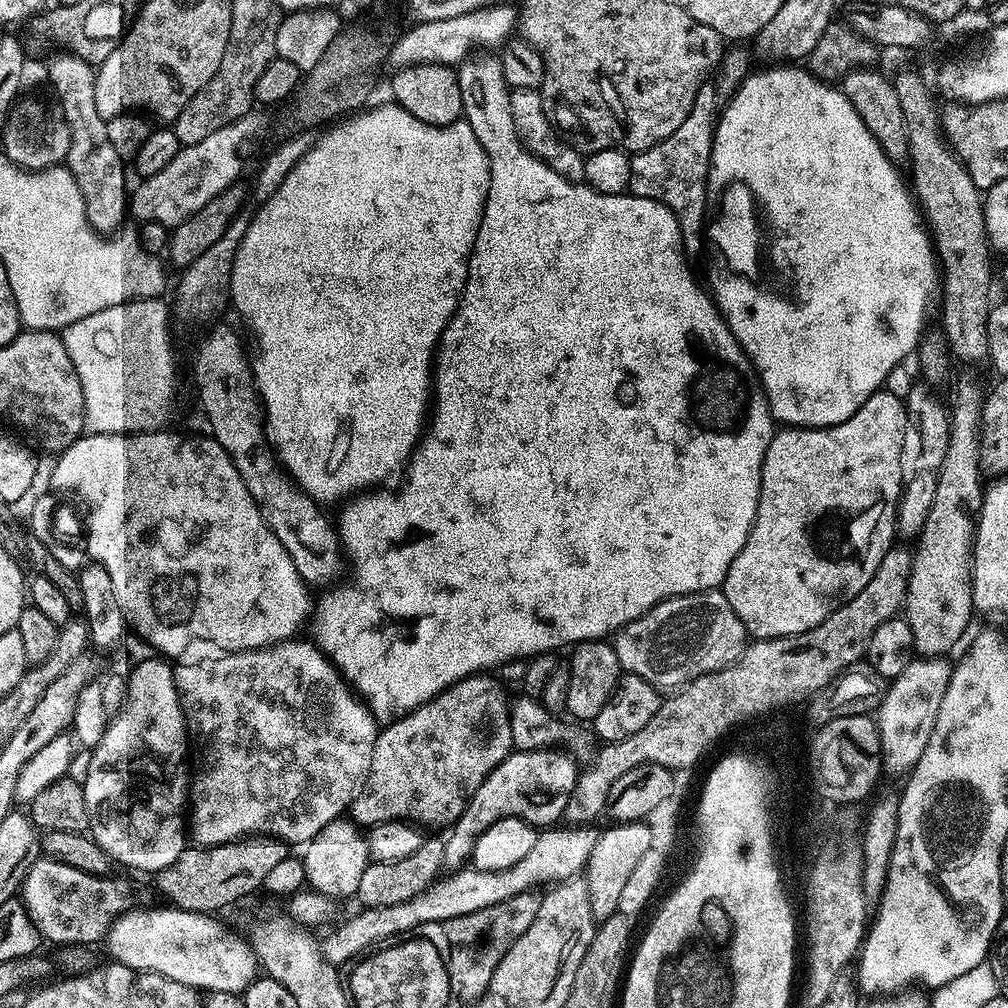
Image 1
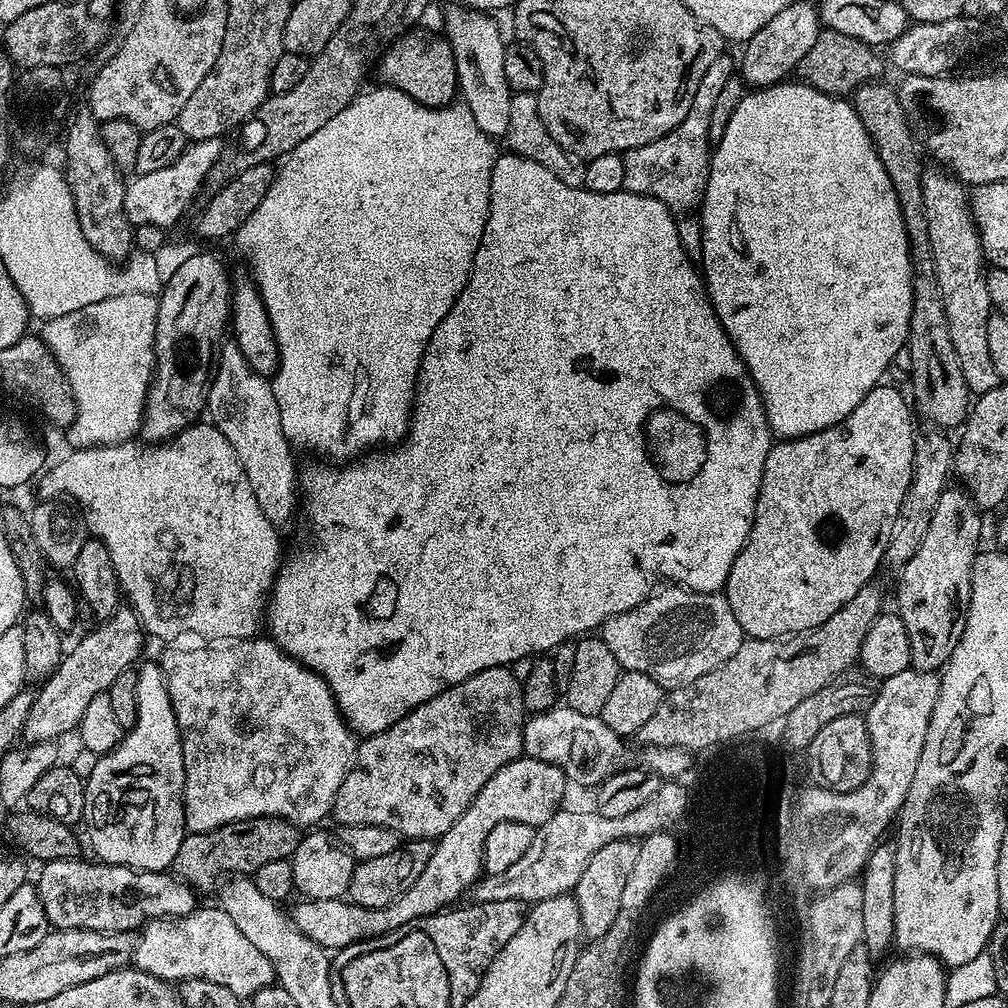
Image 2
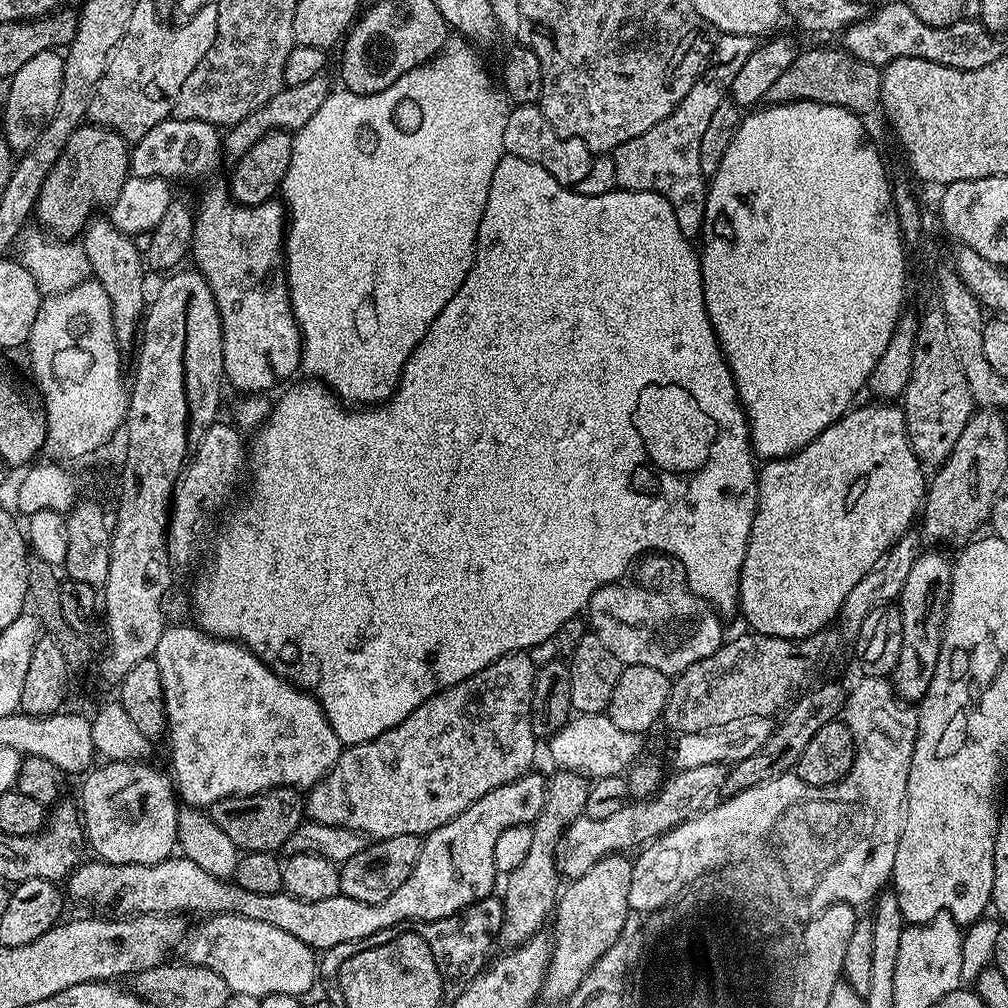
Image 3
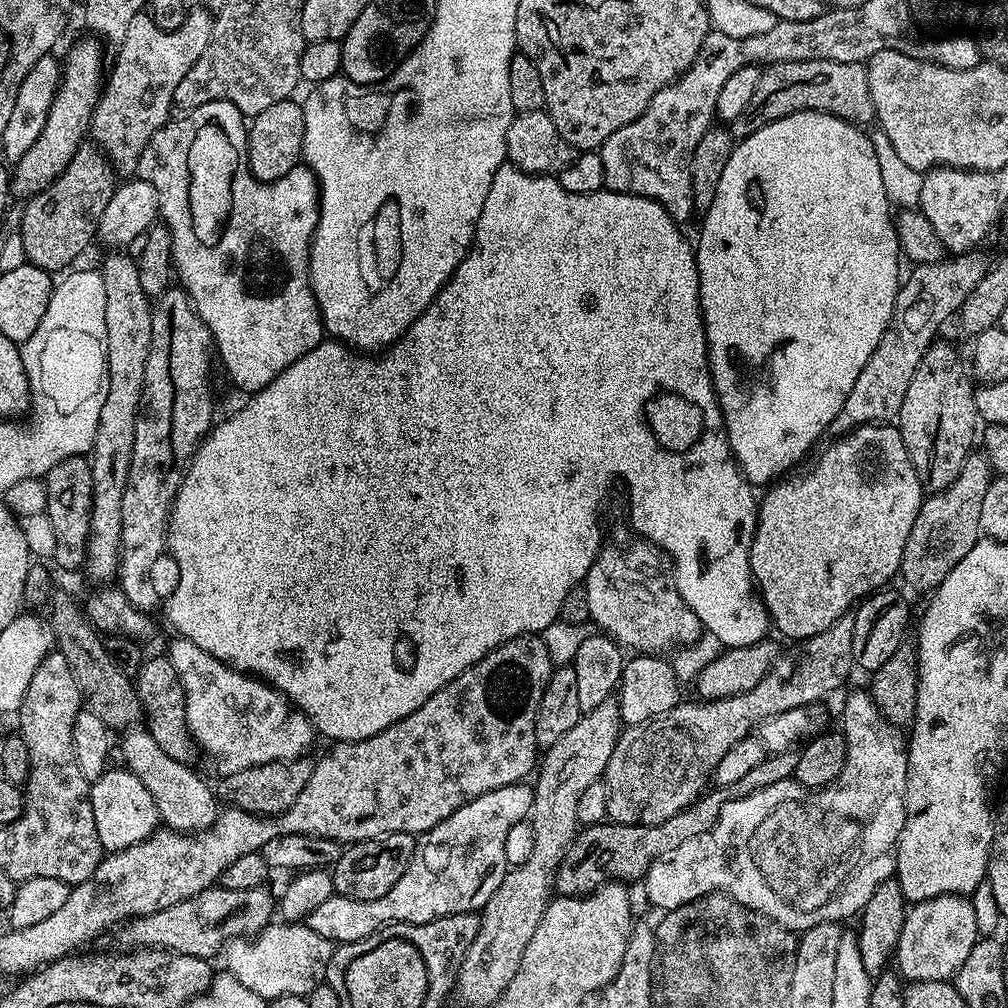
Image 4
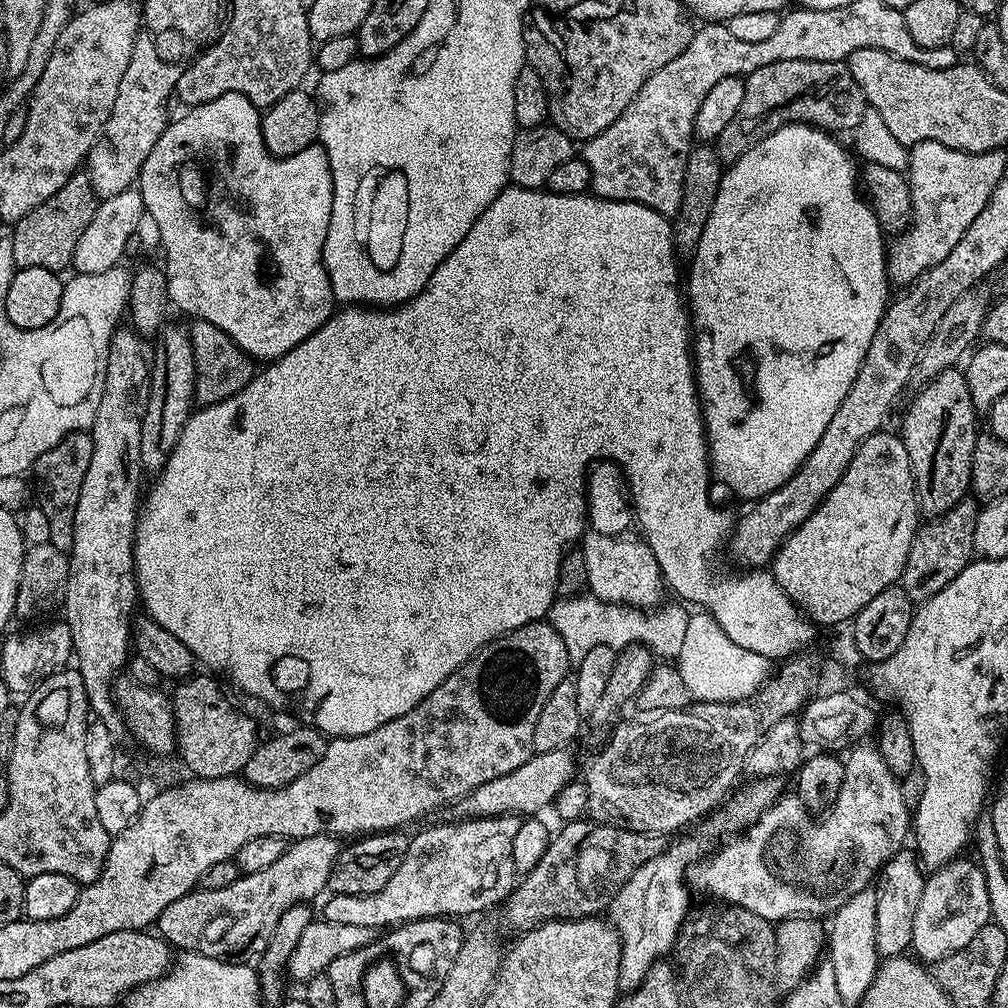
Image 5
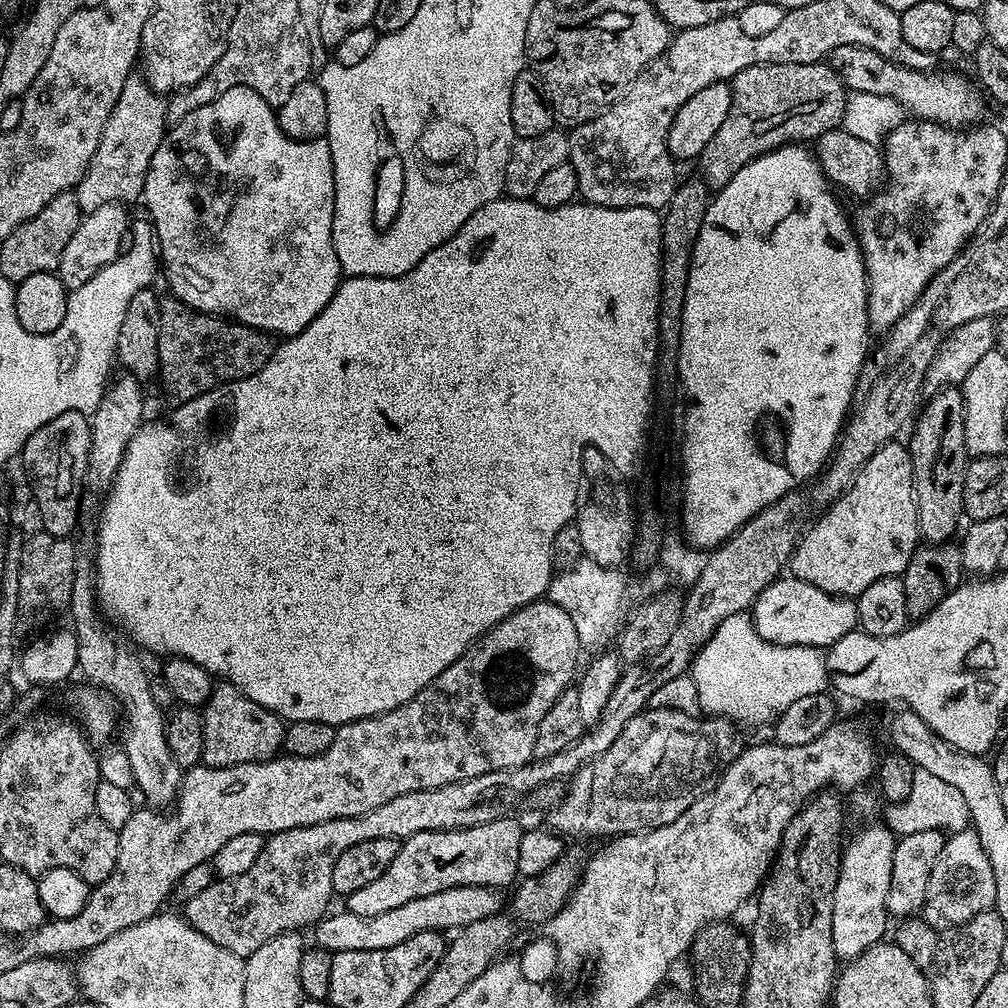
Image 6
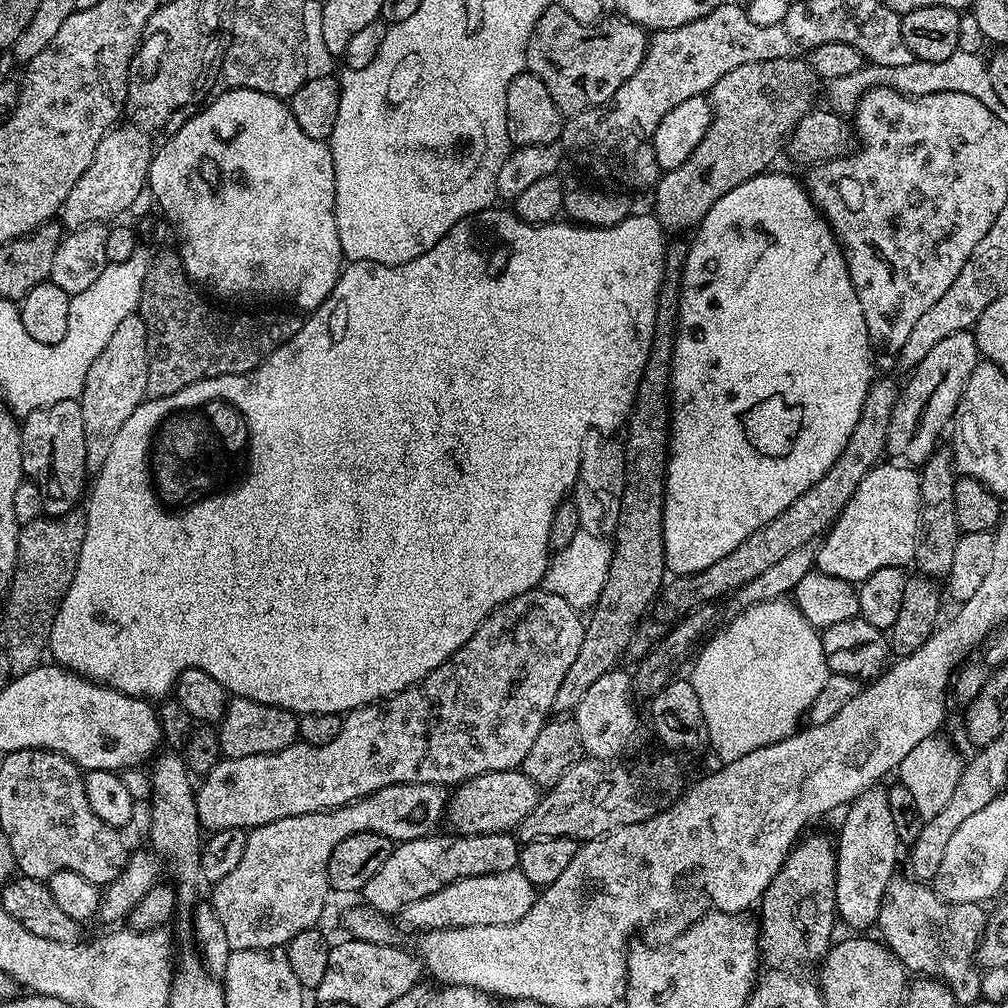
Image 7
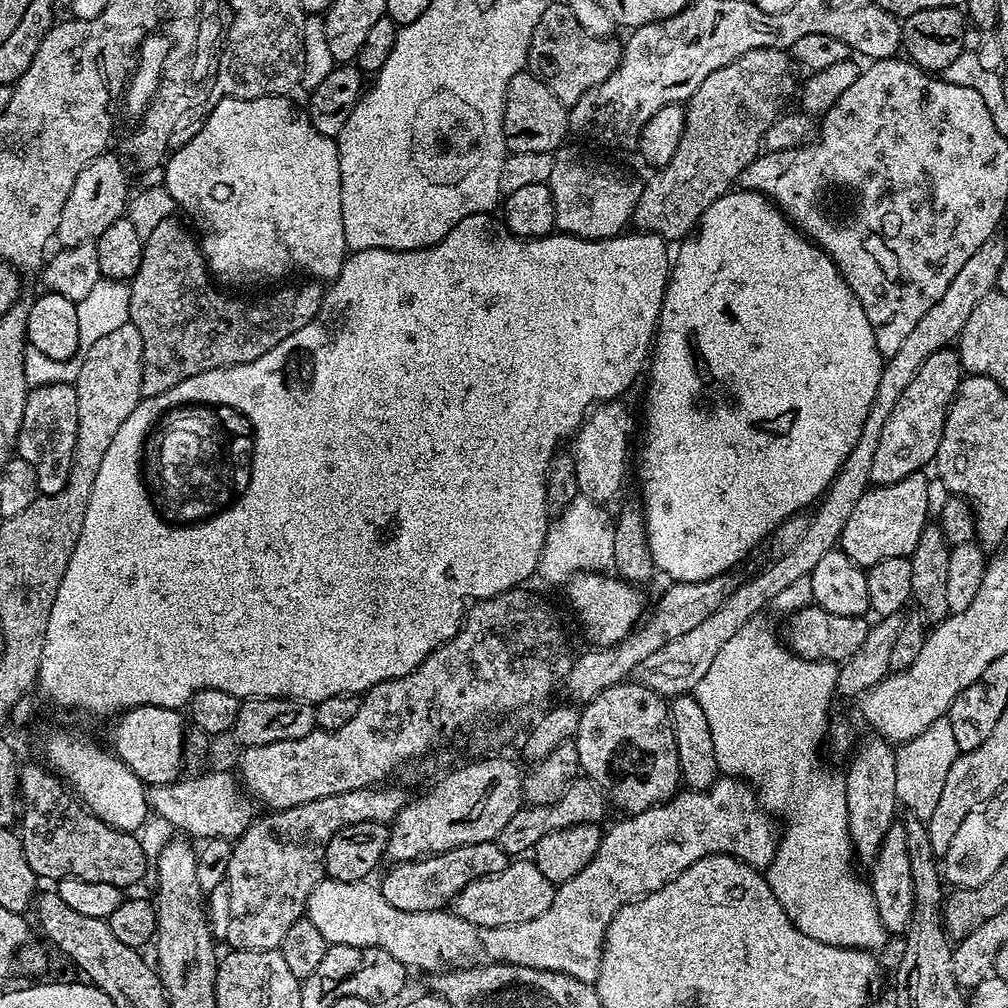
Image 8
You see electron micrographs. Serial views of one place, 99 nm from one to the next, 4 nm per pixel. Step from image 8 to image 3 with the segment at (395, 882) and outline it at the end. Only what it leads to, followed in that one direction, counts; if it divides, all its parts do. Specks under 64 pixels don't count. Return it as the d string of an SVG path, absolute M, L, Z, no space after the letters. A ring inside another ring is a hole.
M533 770L526 776L520 776L514 782L510 782L506 786L498 786L498 790L490 790L490 794L482 794L482 798L478 798L478 802L474 802L474 806L470 806L462 814L458 814L458 818L454 818L450 822L446 822L446 826L442 826L438 830L428 833L423 837L420 845L420 853L418 854L418 862L414 866L414 870L410 874L410 878L406 878L406 882L402 882L402 886L398 886L398 890L394 890L394 894L390 894L390 898L386 898L377 904L367 904L366 902L358 902L349 896L335 896L334 898L322 898L321 900L297 900L294 896L289 896L287 892L281 890L274 894L250 894L250 890L242 890L234 882L229 882L227 879L210 874L206 870L202 870L202 866L198 866L198 862L194 862L190 858L186 858L182 854L173 854L166 860L159 860L156 864L105 864L99 858L92 858L92 861L81 862L71 876L66 881L66 896L69 901L77 900L80 904L89 904L92 908L117 908L117 913L124 916L145 916L146 914L189 914L188 912L202 912L201 914L215 913L232 913L234 915L242 915L246 918L257 919L259 922L268 922L272 926L278 927L279 930L286 931L287 934L292 934L294 938L298 938L299 942L304 942L312 949L327 950L334 946L342 946L342 942L358 942L362 938L370 938L374 934L378 934L387 928L393 928L396 924L406 924L409 922L419 922L422 920L441 920L447 916L453 916L455 912L460 912L466 906L470 906L479 900L485 900L487 896L493 895L492 887L496 884L498 873L494 866L494 842L498 842L498 838L502 835L502 830L510 830L510 826L518 826L519 824L531 824L532 821L538 818L538 814L542 810L542 806L548 797L548 780L545 777L540 777L539 771Z

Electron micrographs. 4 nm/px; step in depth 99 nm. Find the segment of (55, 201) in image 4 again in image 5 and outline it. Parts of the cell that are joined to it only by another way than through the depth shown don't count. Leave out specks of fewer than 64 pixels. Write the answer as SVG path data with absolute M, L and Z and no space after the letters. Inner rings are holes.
M81 170L68 179L58 194L50 194L42 206L30 210L30 214L15 221L13 228L16 229L10 233L10 239L17 269L45 268L54 273L59 273L60 268L67 269L74 258L78 238L82 238L86 226L90 226L94 218L97 203L98 197L88 173Z

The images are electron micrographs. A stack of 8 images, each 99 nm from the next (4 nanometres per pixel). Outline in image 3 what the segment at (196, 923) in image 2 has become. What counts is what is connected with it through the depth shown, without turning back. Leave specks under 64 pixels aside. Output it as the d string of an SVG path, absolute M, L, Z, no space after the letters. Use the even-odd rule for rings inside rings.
M215 913L214 915L205 917L202 924L196 925L191 929L191 932L185 937L185 943L182 948L182 952L185 952L184 956L187 963L204 965L208 969L213 970L235 995L250 996L256 999L264 999L270 994L286 994L287 996L303 997L305 993L318 982L319 975L319 961L315 949L310 948L304 942L299 942L298 938L294 938L292 934L287 934L284 930L279 930L278 927L270 925L268 922L259 922L257 919L246 918L242 915L234 915L232 913Z

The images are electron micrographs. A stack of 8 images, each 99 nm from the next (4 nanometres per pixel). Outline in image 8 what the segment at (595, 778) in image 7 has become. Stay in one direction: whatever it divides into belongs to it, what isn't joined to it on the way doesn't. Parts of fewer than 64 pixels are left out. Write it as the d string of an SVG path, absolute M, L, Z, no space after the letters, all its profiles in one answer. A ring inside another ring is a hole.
M577 778L564 792L564 796L558 798L558 802L521 806L518 814L514 814L514 818L510 818L510 822L506 822L506 826L503 827L498 837L499 846L510 858L523 857L535 849L539 840L546 838L546 834L554 830L579 824L599 825L600 819L604 816L604 808L606 809L606 801L599 788L587 778Z

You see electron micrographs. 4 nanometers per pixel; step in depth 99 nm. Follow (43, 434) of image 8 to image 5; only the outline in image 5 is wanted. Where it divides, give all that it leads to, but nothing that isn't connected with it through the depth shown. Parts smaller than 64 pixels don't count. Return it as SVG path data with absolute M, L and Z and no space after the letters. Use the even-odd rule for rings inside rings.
M87 431L67 432L62 438L62 442L58 442L58 446L42 453L34 465L34 473L36 472L34 488L35 491L36 488L40 491L38 506L42 510L42 514L46 514L46 519L50 525L48 543L53 544L55 548L62 550L65 554L71 553L72 550L72 543L74 542L74 506L78 506L78 494L82 490L82 478L86 478L86 466L90 466L91 453L92 438Z

